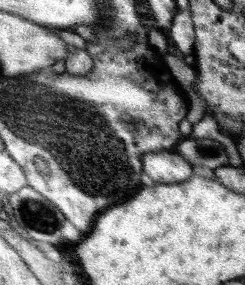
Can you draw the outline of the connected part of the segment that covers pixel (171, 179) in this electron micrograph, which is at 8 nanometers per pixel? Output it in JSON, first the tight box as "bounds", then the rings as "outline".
{"bounds":[145,150,192,183],"outline":[[[175,150],[145,153],[145,172],[149,182],[178,183],[192,174],[192,165]]]}

